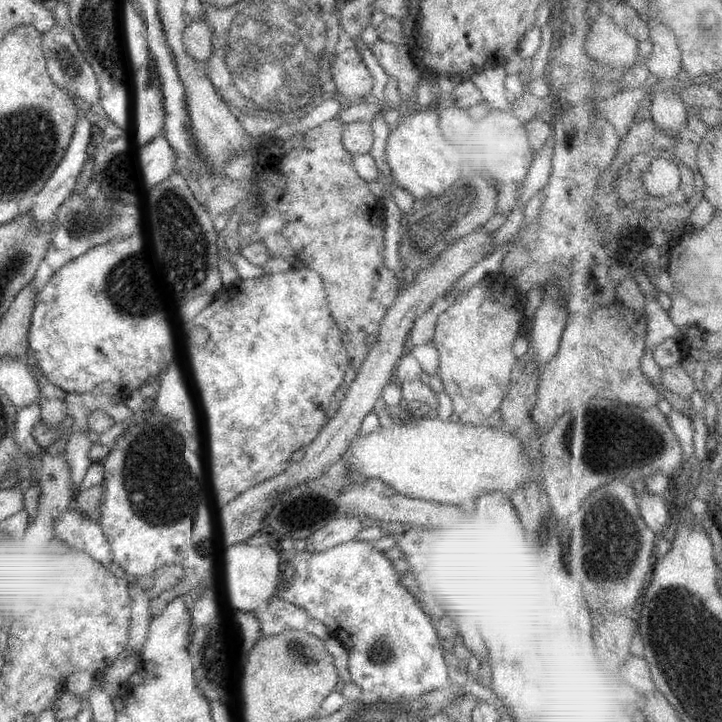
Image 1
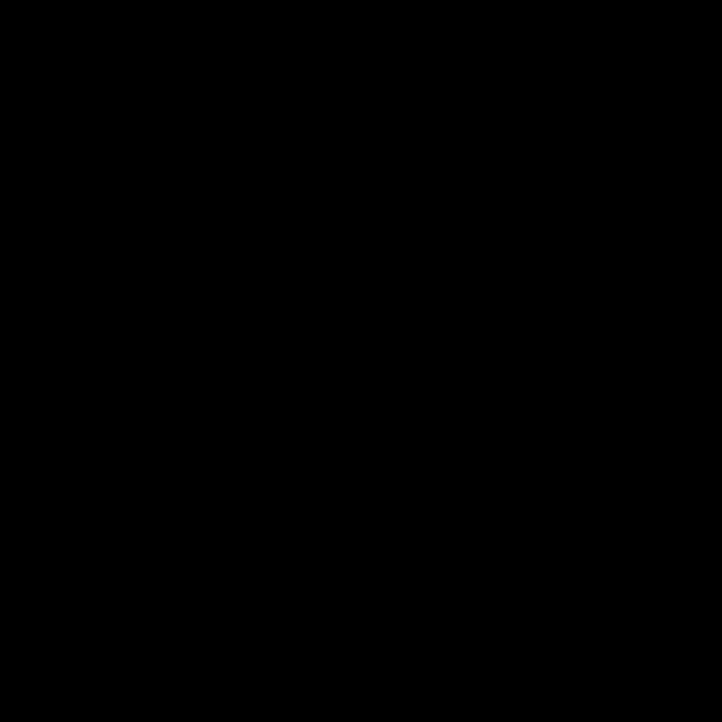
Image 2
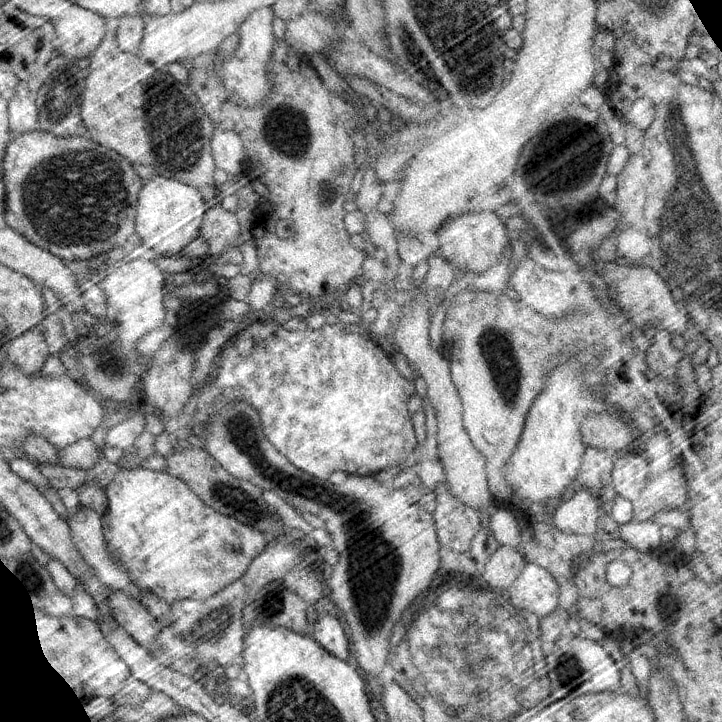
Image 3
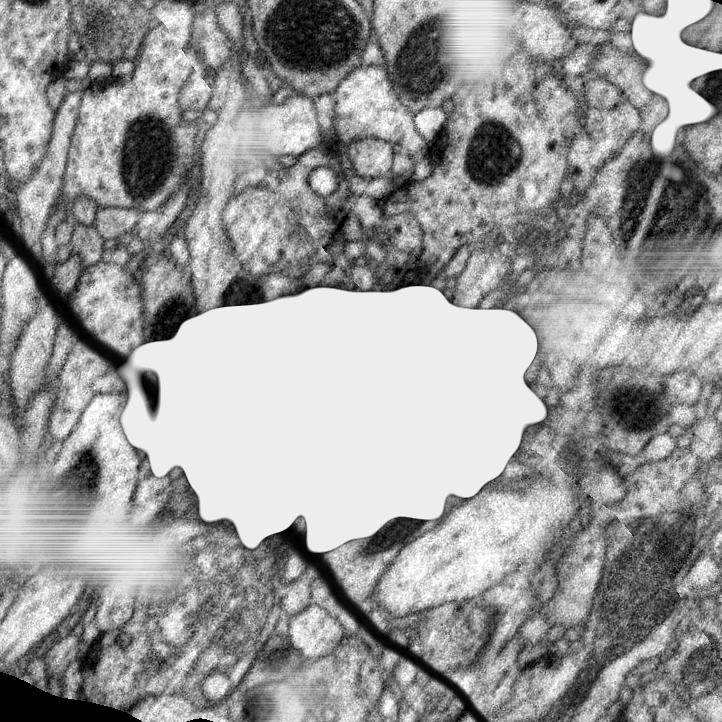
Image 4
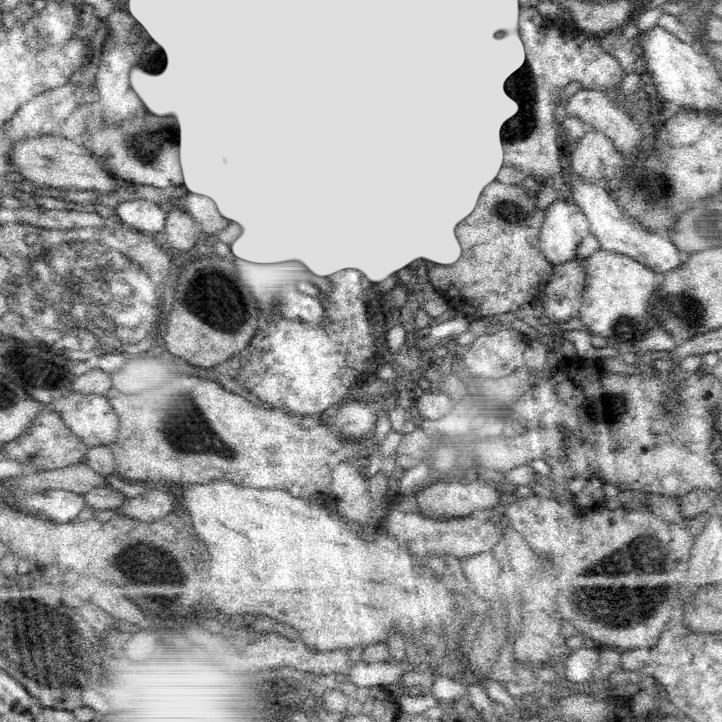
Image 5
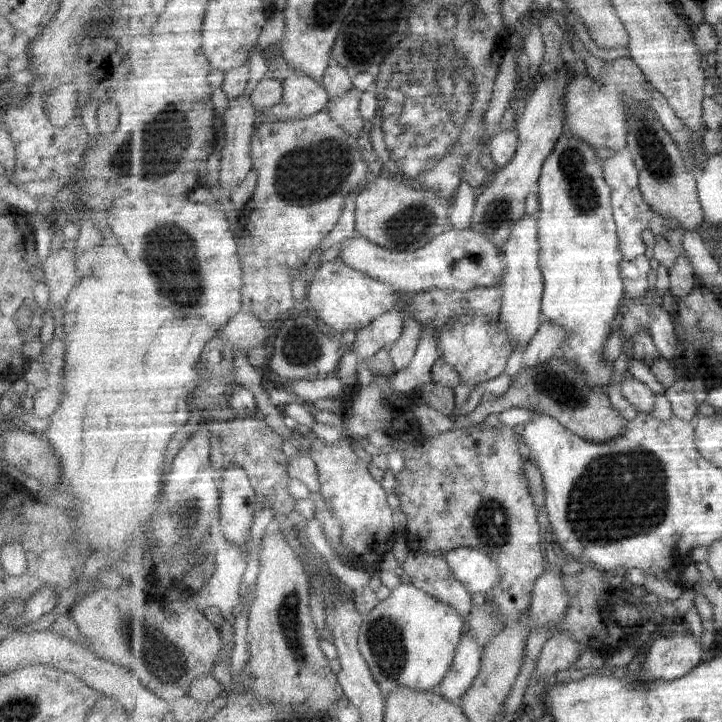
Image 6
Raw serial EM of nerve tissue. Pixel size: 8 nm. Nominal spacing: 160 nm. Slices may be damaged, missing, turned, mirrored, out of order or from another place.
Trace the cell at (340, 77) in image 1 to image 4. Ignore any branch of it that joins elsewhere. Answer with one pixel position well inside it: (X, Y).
(312, 632)

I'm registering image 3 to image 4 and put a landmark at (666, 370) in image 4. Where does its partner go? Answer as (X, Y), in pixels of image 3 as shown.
(555, 113)

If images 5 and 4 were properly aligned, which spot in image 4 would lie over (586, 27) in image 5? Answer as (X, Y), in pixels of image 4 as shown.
(135, 41)

